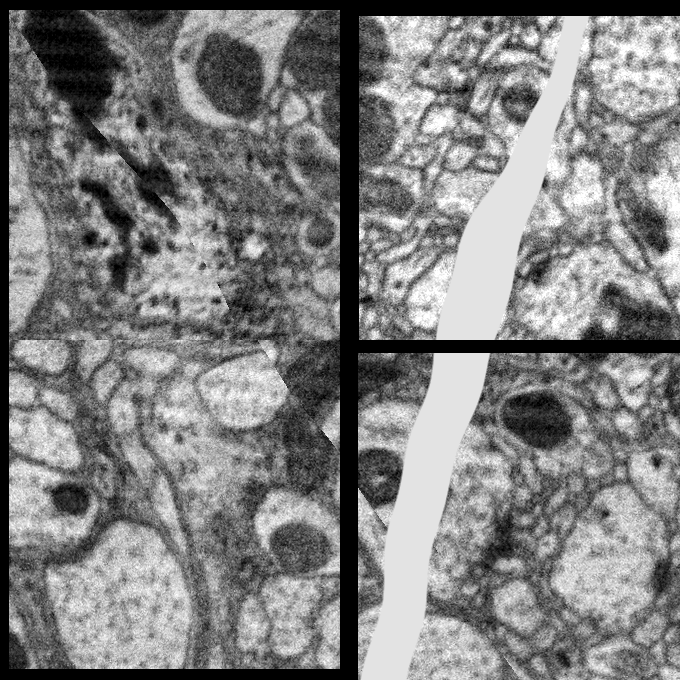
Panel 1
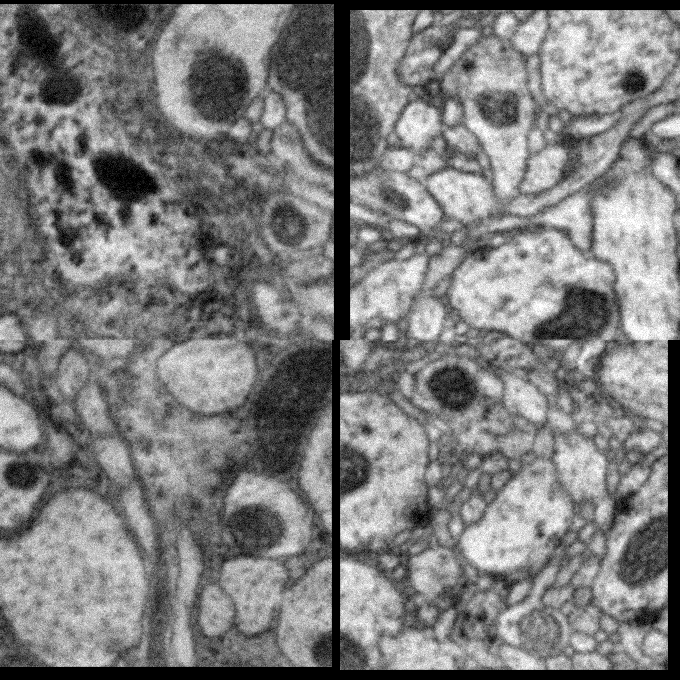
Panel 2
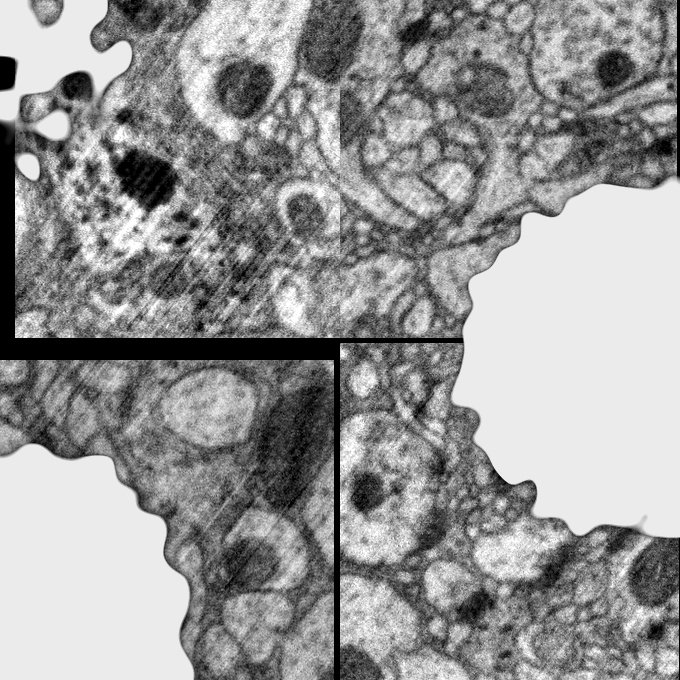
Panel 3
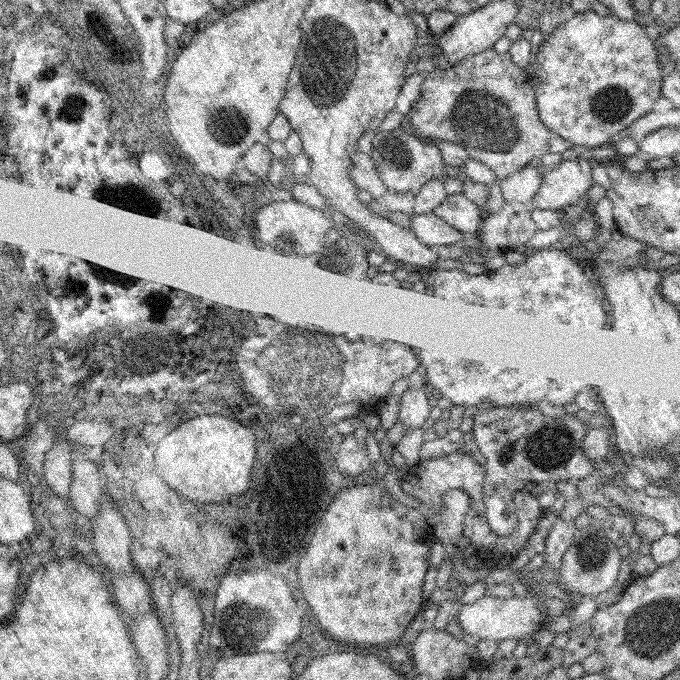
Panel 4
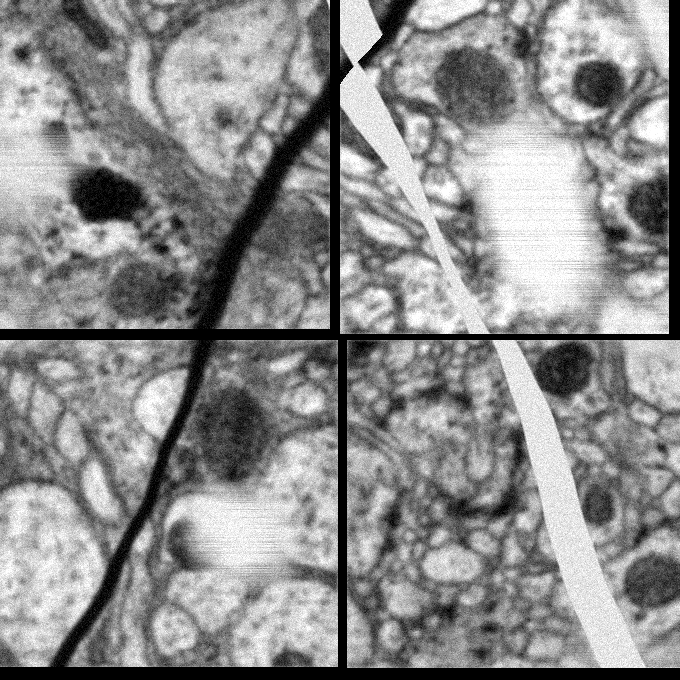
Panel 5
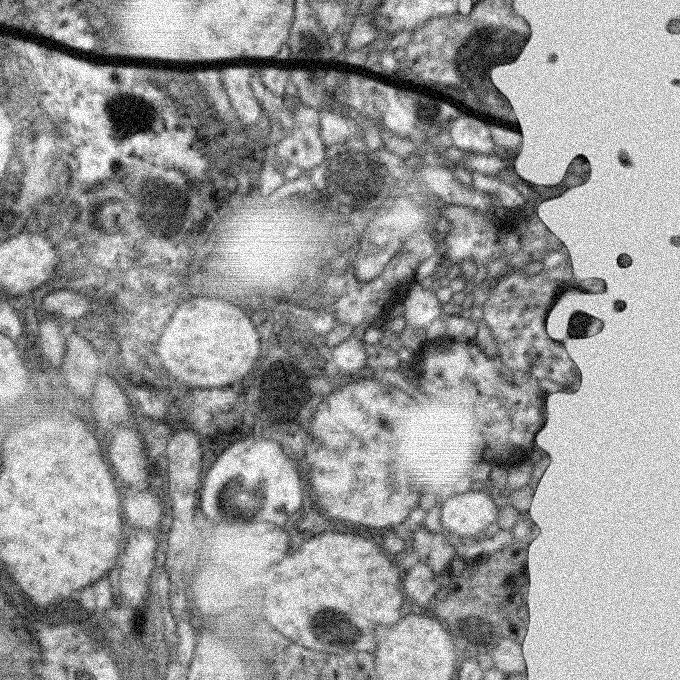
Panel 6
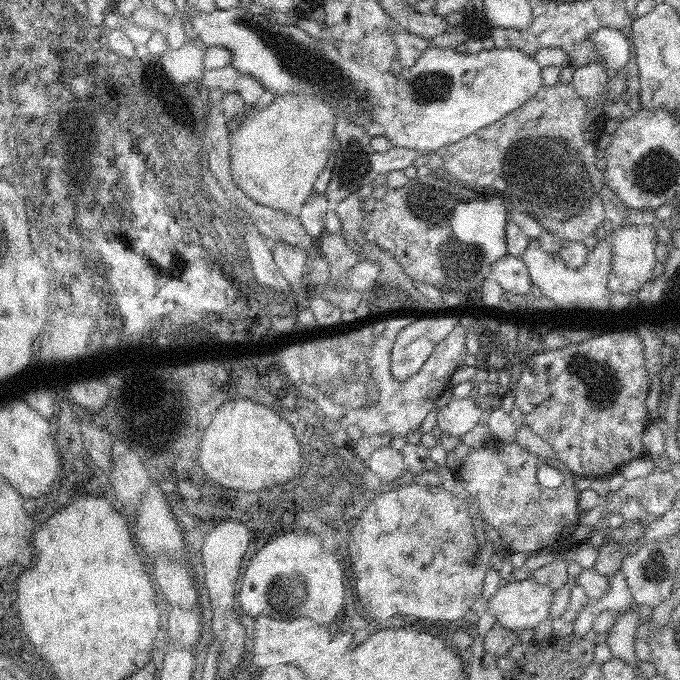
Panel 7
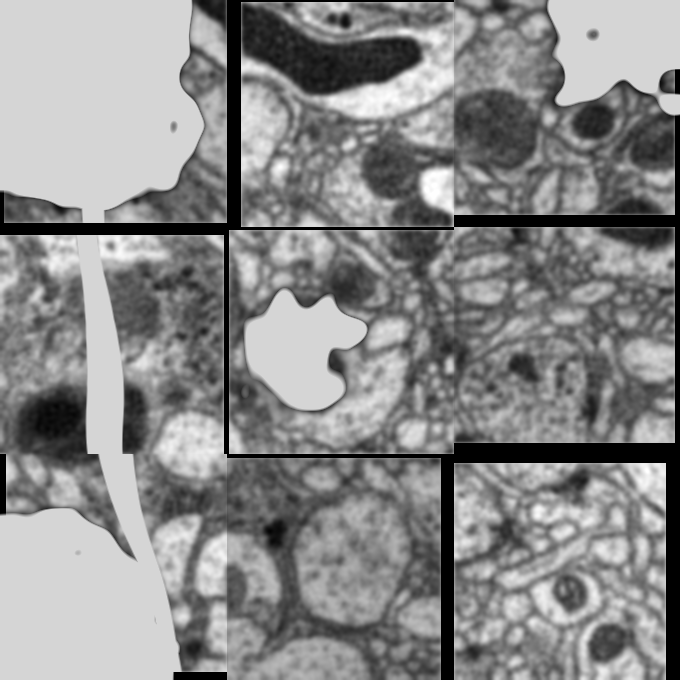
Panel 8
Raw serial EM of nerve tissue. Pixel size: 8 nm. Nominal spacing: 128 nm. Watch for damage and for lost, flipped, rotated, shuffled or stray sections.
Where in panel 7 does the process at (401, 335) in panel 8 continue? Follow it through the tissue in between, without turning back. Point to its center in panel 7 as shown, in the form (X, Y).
(415, 344)

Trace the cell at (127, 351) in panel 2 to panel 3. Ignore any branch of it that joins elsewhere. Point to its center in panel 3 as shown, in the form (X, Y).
(103, 377)

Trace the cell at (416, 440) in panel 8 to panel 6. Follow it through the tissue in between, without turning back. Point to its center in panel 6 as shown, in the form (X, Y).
(423, 307)

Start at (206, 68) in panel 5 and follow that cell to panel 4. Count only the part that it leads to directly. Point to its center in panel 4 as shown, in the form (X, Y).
(226, 89)

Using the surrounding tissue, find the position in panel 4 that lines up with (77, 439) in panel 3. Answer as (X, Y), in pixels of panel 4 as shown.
(72, 492)

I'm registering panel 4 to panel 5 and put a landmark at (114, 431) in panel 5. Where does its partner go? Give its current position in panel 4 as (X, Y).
(138, 496)

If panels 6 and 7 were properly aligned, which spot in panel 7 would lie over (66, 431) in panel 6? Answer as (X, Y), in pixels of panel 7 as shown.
(103, 524)

